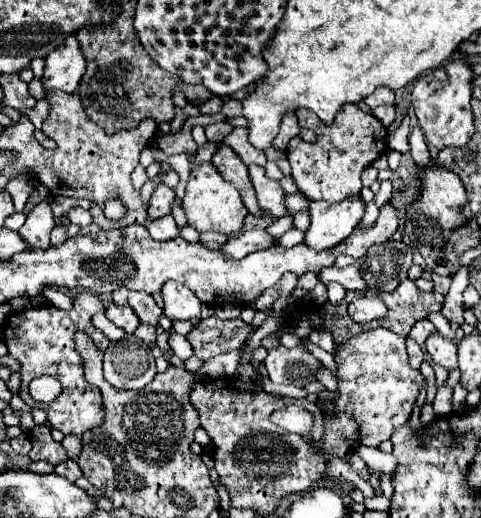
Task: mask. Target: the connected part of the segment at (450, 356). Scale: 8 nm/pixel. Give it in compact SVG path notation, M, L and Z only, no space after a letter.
M435 331L435 335L431 335L431 339L427 339L427 351L429 351L433 363L437 363L449 371L458 368L457 346L451 339L443 337L439 331Z

